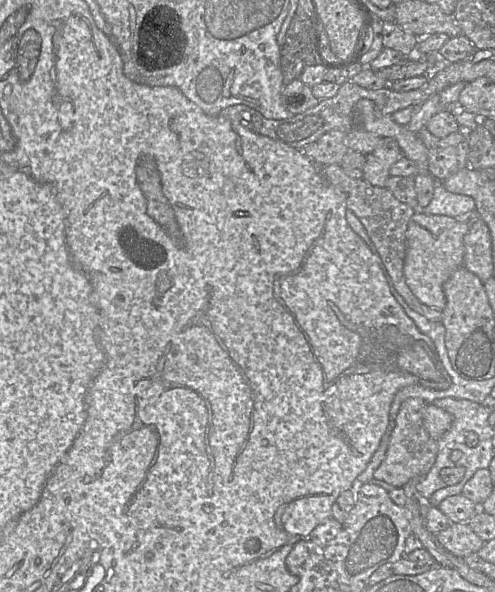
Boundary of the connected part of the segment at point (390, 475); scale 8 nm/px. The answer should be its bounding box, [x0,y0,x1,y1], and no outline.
[374,398,438,488]

